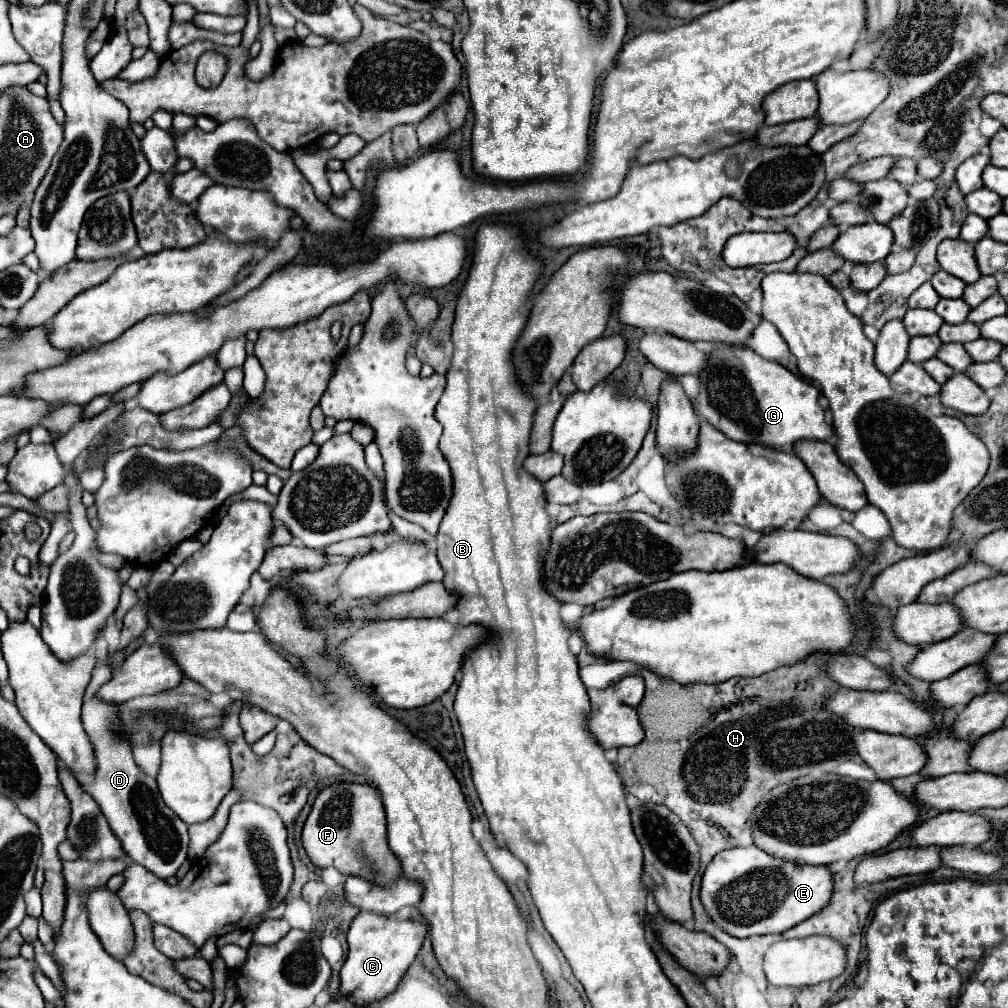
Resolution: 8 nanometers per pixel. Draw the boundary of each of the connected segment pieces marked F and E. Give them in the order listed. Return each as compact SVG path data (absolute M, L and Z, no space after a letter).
M334 782L330 786L324 786L318 792L312 812L304 824L302 844L306 854L318 868L334 866L346 876L360 876L376 886L390 886L402 874L400 860L388 846L386 814L380 792L370 784L364 786L358 782Z
M756 846L716 854L700 886L700 900L708 916L736 938L786 932L824 908L828 896L832 896L832 874L826 866L790 864L768 856Z

